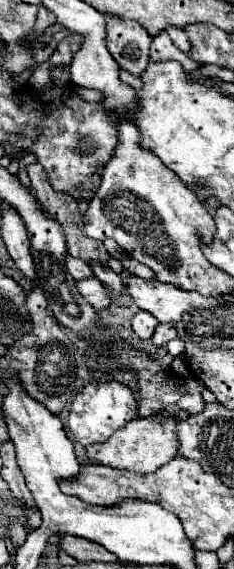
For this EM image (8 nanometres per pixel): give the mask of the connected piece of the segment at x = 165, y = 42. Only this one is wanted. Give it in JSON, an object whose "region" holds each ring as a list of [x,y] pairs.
{"region":[[[160,31],[152,41],[152,49],[150,49],[150,59],[152,61],[178,61],[182,67],[190,67],[190,71],[198,69],[202,63],[190,59],[186,53],[180,53],[180,49],[176,45],[172,45],[170,37],[166,31]]]}

